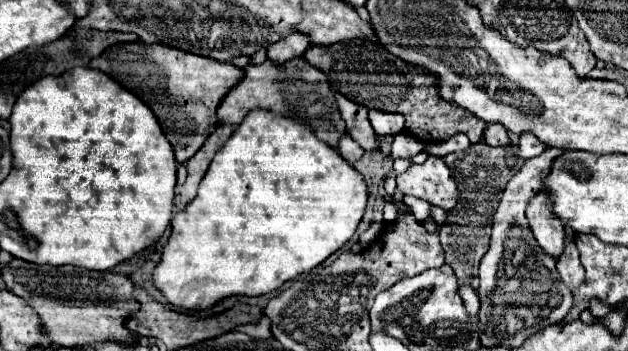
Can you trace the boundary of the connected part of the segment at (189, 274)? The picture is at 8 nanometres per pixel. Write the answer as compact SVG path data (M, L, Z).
M251 110L245 120L239 124L239 128L233 132L233 136L227 140L227 144L217 152L217 156L213 158L205 178L201 180L201 186L197 190L197 196L193 198L193 202L179 214L173 216L171 220L171 236L169 242L163 248L163 256L159 266L153 270L153 282L155 286L165 294L165 298L181 308L187 310L197 310L197 308L209 308L215 302L219 302L225 296L231 294L245 294L245 296L259 296L259 294L267 294L277 290L281 284L285 284L287 280L293 280L295 276L299 276L301 272L309 272L313 270L317 264L321 264L327 256L331 256L335 250L339 250L347 240L351 240L351 236L355 234L361 218L363 218L363 210L367 206L367 182L363 178L363 174L359 174L341 154L339 150L333 150L333 146L329 146L327 142L321 142L307 126L297 124L291 118L273 114L269 110Z

